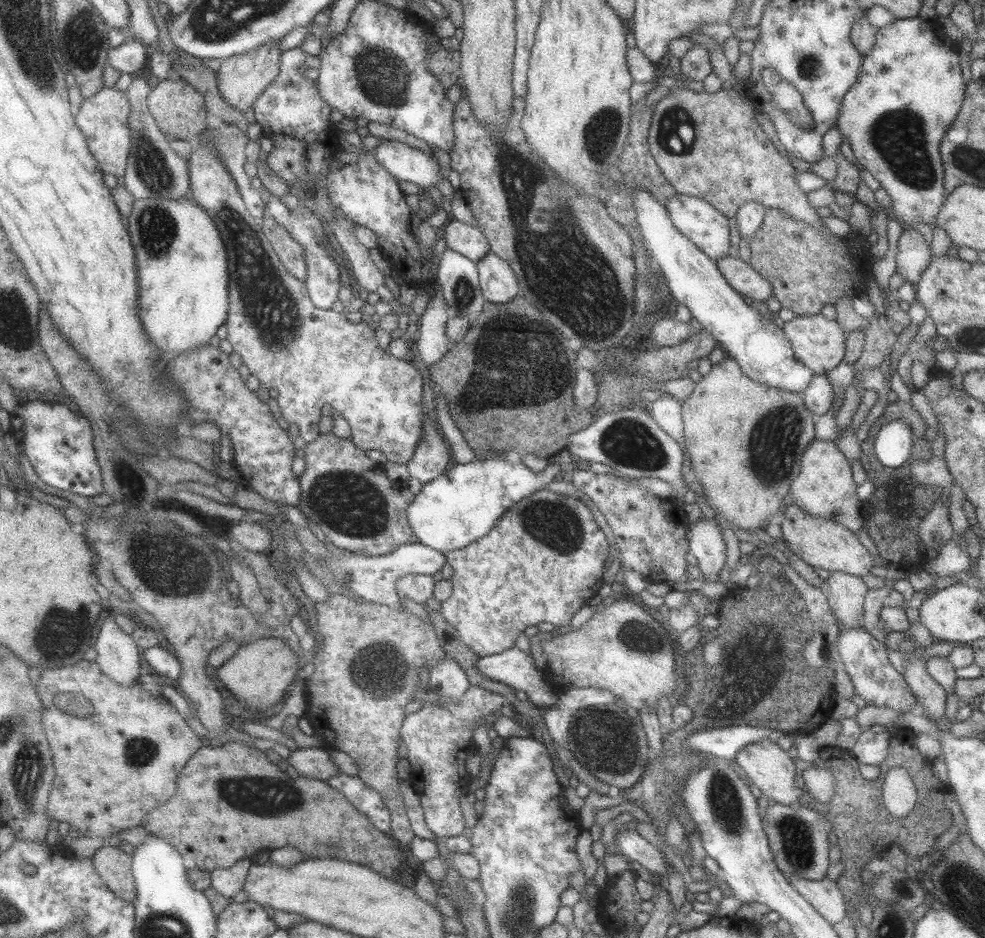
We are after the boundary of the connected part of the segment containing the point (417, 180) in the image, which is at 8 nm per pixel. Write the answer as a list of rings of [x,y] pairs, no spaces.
[[[395,140],[379,142],[374,149],[374,157],[399,181],[409,182],[416,189],[425,191],[435,187],[442,177],[433,155]]]

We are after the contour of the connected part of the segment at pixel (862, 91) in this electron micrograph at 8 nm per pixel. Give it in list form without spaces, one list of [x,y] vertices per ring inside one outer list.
[[[921,17],[894,19],[882,29],[876,29],[876,41],[871,47],[871,51],[865,55],[860,63],[860,74],[857,83],[843,96],[839,116],[836,121],[836,127],[845,142],[849,143],[856,163],[861,164],[862,168],[870,172],[875,180],[880,184],[880,188],[887,193],[891,204],[887,210],[888,214],[897,216],[899,222],[907,224],[907,226],[915,226],[915,224],[928,224],[933,229],[935,227],[934,220],[936,214],[939,213],[944,199],[946,198],[944,188],[944,168],[940,159],[940,152],[937,150],[939,142],[943,139],[945,132],[957,117],[964,98],[965,84],[959,67],[959,53],[957,54],[957,46],[945,33],[940,25],[936,22],[930,22]]]

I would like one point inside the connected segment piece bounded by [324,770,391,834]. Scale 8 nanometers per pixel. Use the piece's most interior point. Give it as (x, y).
(368, 802)

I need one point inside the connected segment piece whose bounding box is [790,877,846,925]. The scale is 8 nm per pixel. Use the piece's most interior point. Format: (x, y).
(823, 895)

